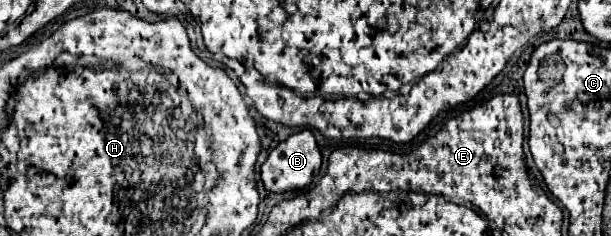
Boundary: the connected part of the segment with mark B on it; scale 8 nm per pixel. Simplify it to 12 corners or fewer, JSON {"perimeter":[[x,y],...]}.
{"perimeter":[[308,129],[272,149],[260,167],[268,193],[304,189],[320,157]]}

